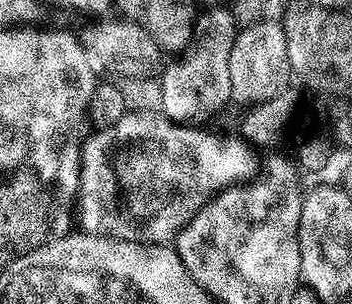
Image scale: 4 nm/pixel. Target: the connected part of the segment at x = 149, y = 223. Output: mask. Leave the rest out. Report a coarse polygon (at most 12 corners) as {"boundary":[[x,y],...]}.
{"boundary":[[130,110],[81,145],[104,234],[174,242],[260,172],[242,136]]}

